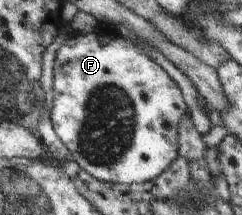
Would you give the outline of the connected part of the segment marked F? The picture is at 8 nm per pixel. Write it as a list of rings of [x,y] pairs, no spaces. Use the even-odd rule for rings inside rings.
[[[99,26],[91,34],[75,33],[58,48],[54,59],[55,106],[50,120],[54,132],[91,176],[106,183],[146,183],[167,170],[179,157],[177,130],[187,106],[177,82],[116,30]]]

